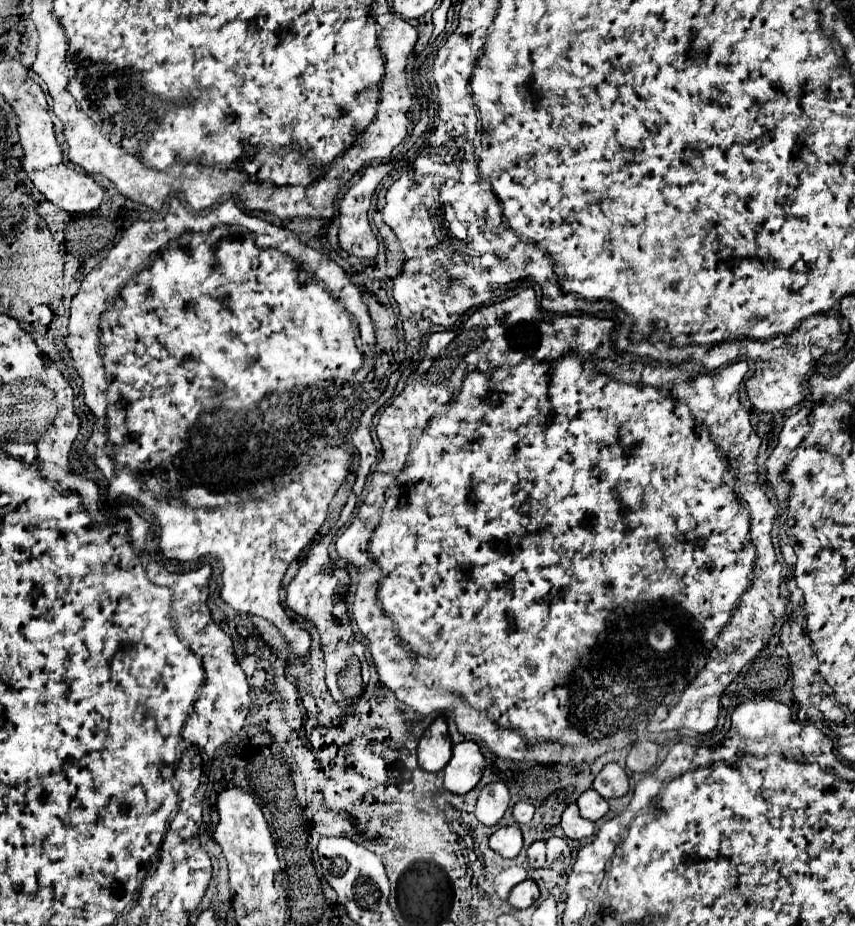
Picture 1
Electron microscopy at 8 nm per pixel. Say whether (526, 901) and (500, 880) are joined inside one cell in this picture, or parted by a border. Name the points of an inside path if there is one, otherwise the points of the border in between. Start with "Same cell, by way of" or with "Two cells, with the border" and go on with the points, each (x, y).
Two cells, with the border (507, 900), (509, 898), (510, 892), (512, 891), (512, 888), (516, 887), (518, 884), (521, 884), (523, 881), (525, 881), (525, 879), (528, 878)

